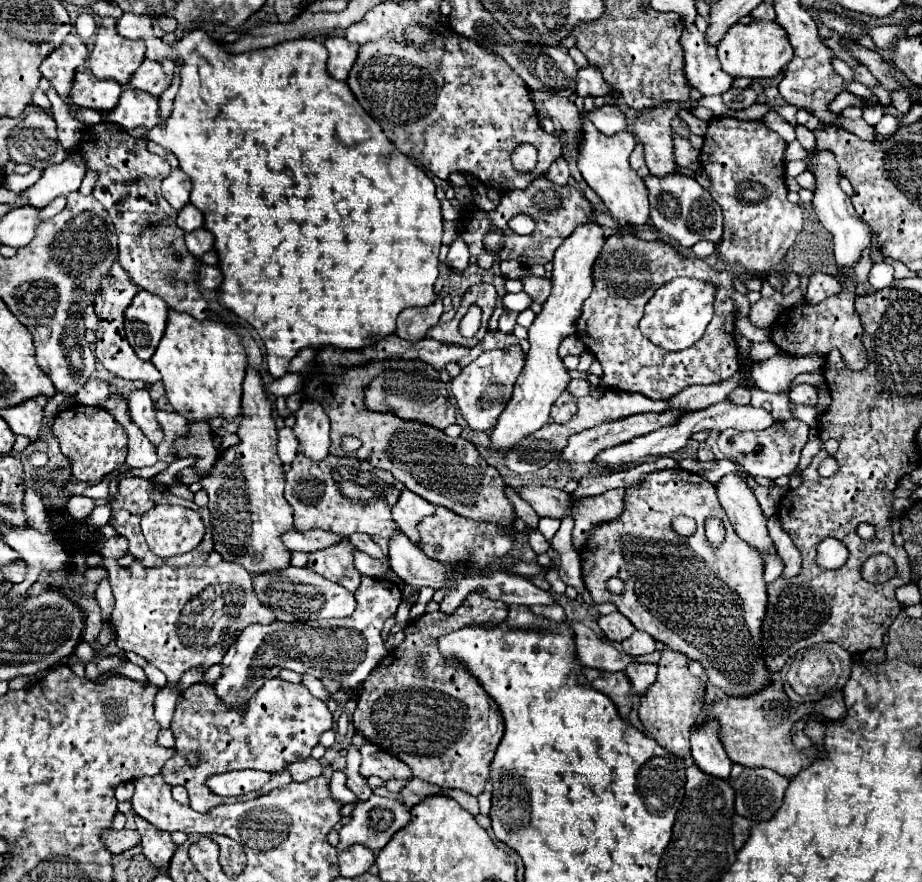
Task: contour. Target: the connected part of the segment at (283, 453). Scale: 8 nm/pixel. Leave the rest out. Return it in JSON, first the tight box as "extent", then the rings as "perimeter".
{"extent":[277,427,298,464],"perimeter":[[[282,427],[278,430],[277,453],[283,464],[291,464],[298,453],[298,440],[292,429]]]}

